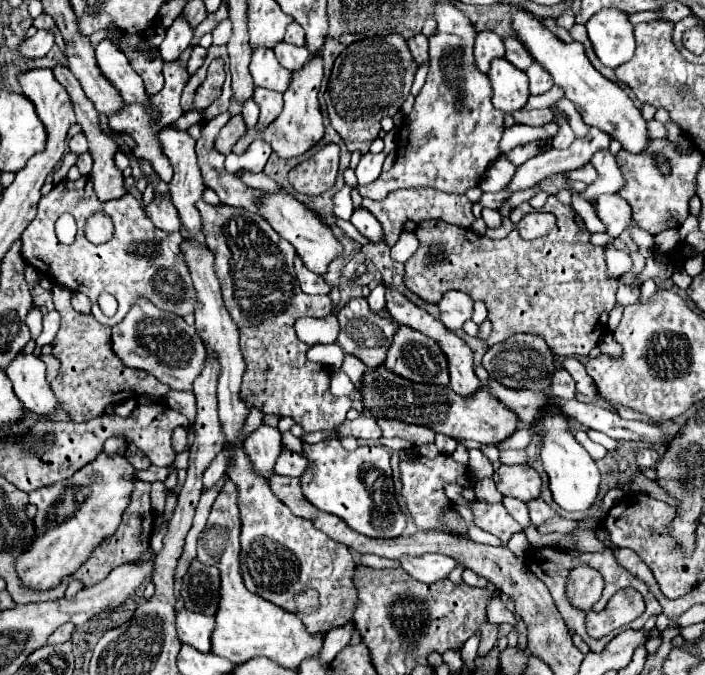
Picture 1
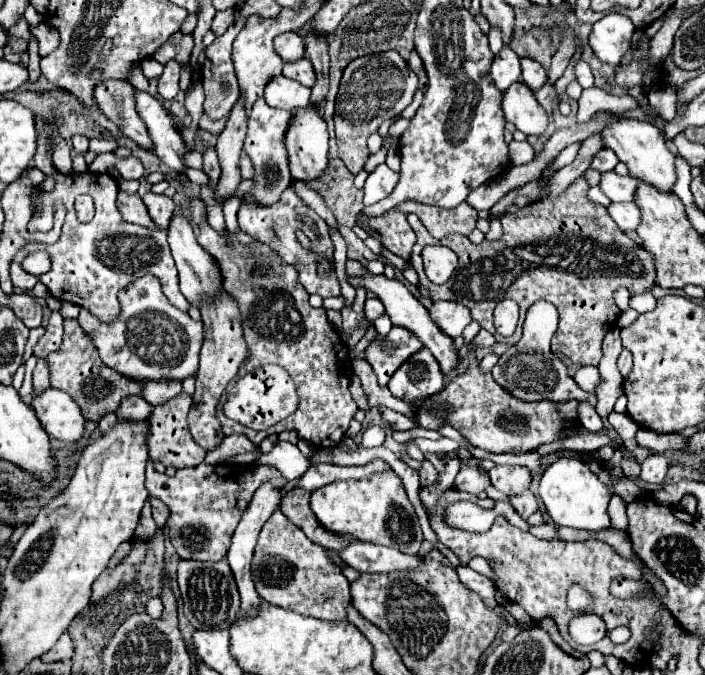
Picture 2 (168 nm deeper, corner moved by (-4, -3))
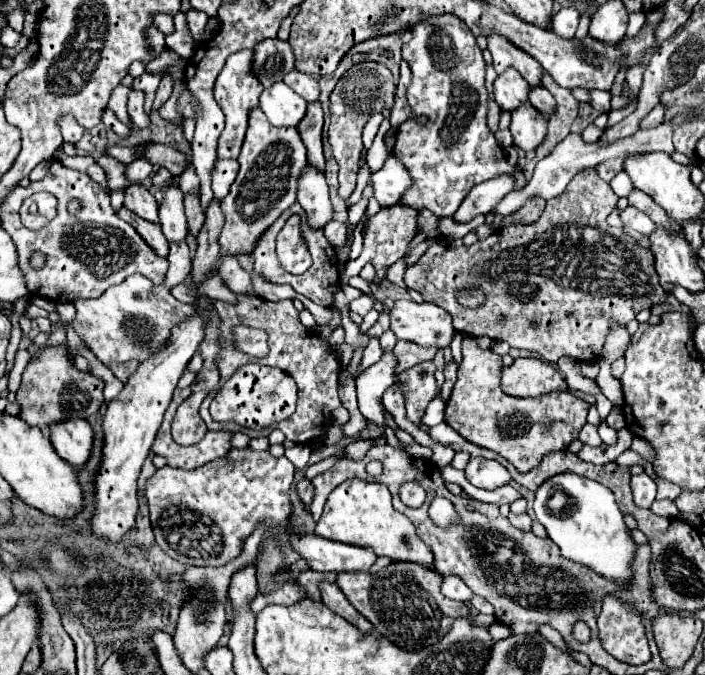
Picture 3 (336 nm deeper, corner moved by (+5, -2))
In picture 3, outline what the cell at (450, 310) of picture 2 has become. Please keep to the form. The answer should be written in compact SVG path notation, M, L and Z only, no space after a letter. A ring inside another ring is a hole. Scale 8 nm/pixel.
M396 301L390 311L392 331L398 339L422 345L422 347L448 347L454 327L450 315L432 303Z

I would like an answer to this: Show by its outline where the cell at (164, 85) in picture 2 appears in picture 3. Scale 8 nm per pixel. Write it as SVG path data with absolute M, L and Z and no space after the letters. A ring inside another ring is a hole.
M132 91L128 95L128 117L134 121L136 127L148 127L150 119L144 115L144 93L142 91Z

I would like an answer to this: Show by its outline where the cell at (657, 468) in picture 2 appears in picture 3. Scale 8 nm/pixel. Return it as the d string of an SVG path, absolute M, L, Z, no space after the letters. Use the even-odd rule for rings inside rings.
M640 473L640 475L632 477L630 485L632 485L632 493L634 493L634 503L644 509L650 509L656 499L656 483L646 473Z

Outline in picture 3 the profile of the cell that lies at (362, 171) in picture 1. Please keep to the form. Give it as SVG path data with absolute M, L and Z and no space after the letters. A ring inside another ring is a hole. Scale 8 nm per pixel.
M392 153L388 155L384 167L372 175L374 197L380 201L382 207L398 205L400 197L406 193L410 185L412 177L408 173L408 167L402 161L398 161Z

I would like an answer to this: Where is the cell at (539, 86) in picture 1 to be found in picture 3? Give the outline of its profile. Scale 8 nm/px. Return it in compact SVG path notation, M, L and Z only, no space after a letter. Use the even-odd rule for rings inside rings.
M564 7L554 15L552 21L552 31L562 35L562 37L574 37L576 27L578 27L578 17L580 13L576 11L576 7Z

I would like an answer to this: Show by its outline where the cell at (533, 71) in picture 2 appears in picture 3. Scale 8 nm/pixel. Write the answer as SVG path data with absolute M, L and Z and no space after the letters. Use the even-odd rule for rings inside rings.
M530 89L530 105L544 115L552 115L556 111L556 101L548 89Z

